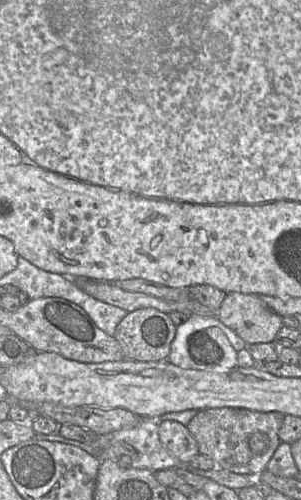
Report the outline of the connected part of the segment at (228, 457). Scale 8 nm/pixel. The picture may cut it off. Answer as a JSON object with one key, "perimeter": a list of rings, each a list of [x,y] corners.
{"perimeter":[[[212,408],[198,411],[186,428],[196,440],[199,453],[210,457],[216,467],[236,474],[259,476],[281,443],[279,430],[284,417],[280,412]]]}

